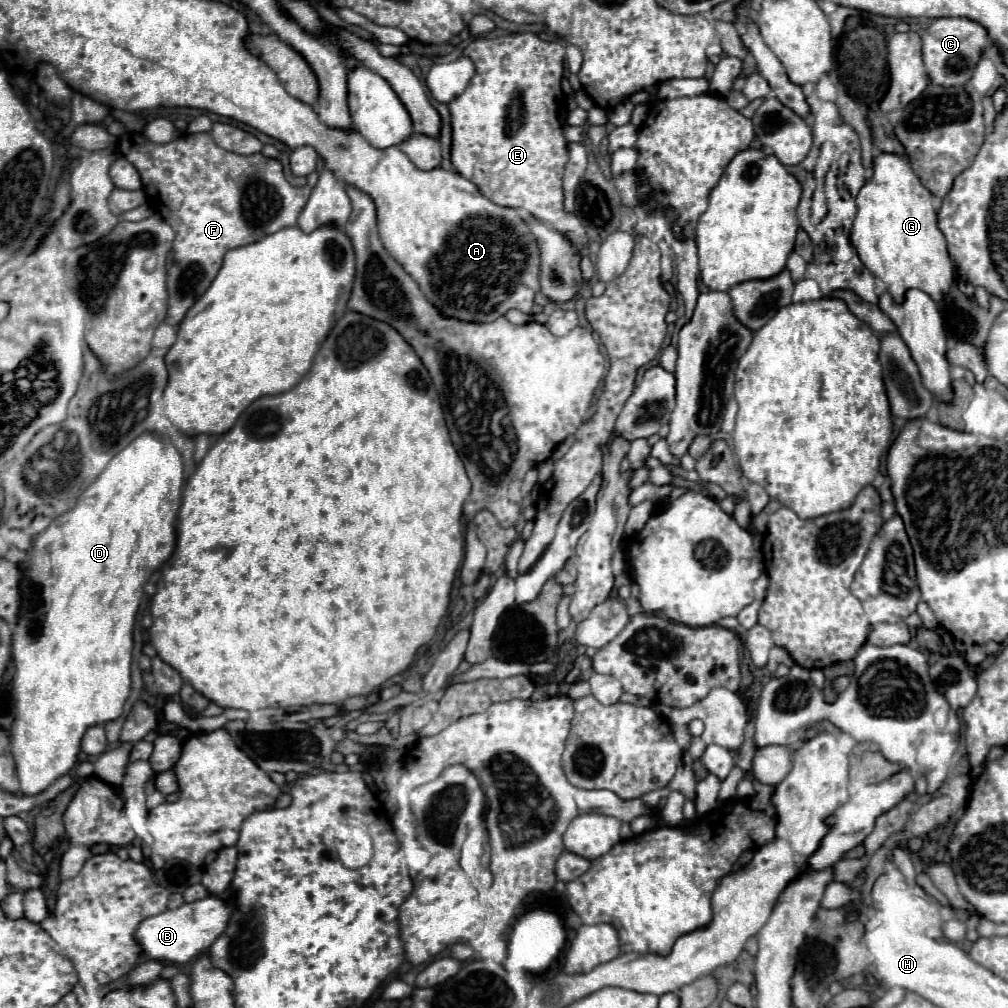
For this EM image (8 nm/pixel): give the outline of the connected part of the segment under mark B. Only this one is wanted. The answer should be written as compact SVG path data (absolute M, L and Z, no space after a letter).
M214 894L196 902L186 902L180 908L168 908L167 904L166 912L150 916L138 926L134 938L140 942L144 958L147 956L150 960L186 964L206 952L214 944L214 940L222 936L222 932L226 930L226 920L230 920L230 908L232 904L228 900L222 900Z

